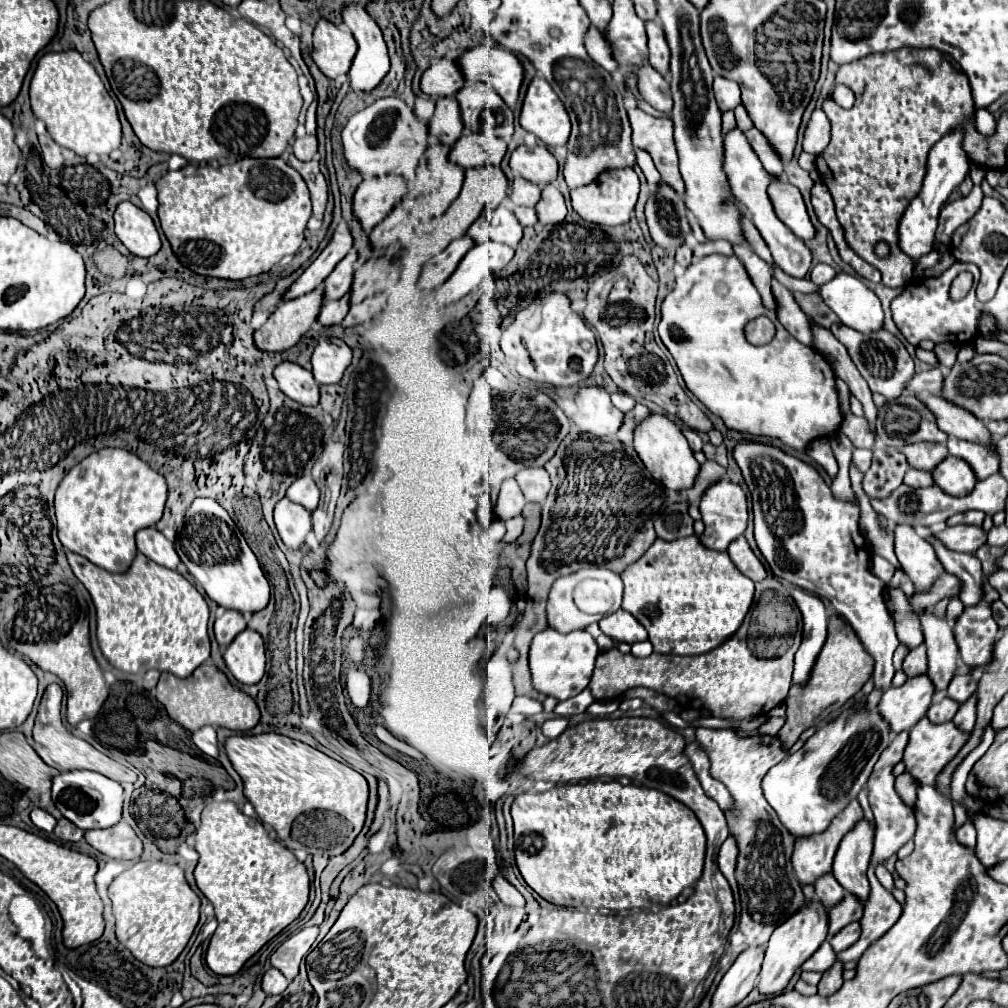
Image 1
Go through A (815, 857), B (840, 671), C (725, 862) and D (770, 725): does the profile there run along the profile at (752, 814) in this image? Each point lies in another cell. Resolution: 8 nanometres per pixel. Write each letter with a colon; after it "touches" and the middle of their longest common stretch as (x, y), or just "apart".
A: touches (792, 865)
B: touches (781, 743)
C: touches (736, 861)
D: touches (766, 734)

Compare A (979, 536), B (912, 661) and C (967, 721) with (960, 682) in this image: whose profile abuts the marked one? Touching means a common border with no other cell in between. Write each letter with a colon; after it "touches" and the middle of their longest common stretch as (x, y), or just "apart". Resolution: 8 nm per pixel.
A: apart
B: apart
C: touches (967, 698)

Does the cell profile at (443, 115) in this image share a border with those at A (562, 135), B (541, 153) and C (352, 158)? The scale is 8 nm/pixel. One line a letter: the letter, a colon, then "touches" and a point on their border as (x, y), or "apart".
A: apart
B: apart
C: touches (427, 129)

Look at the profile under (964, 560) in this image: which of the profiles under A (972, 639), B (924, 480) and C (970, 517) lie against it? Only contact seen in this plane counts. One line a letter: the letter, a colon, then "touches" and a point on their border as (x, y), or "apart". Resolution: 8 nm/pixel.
A: touches (981, 600)
B: apart
C: apart

